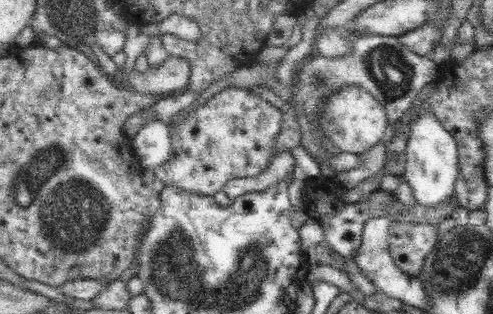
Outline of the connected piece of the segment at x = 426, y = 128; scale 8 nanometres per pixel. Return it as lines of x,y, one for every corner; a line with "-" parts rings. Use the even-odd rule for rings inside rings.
433,111
413,119
408,133
403,178
411,185
417,203
432,207
445,202
456,192
458,146
454,136
443,127

